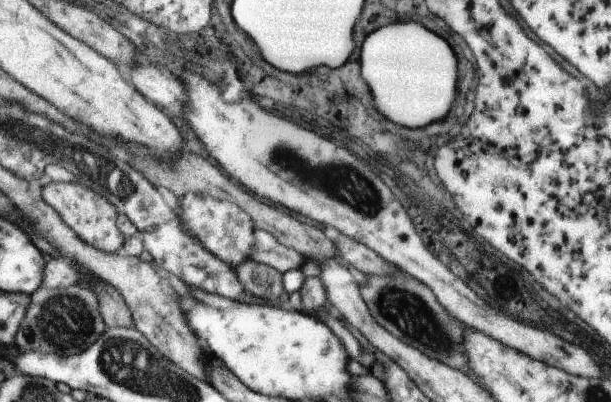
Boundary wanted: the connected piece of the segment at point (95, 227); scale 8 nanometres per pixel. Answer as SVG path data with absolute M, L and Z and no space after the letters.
M53 181L44 187L42 196L53 208L57 209L63 222L89 246L103 250L107 254L116 253L123 240L123 233L117 224L118 210L108 198L103 198L98 191L91 190L75 182Z

